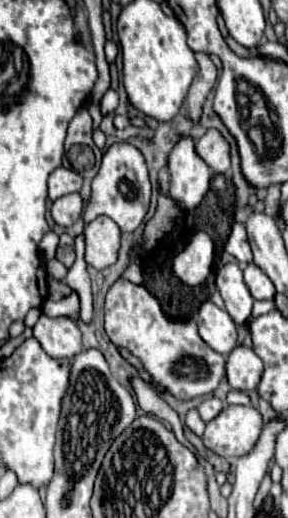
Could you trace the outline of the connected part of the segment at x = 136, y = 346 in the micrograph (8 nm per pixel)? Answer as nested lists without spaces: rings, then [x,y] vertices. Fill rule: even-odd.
[[[118,279],[106,295],[106,335],[114,345],[130,349],[140,357],[152,379],[164,385],[176,399],[188,401],[210,395],[224,377],[226,357],[202,341],[196,321],[170,321],[152,293],[126,279]]]

